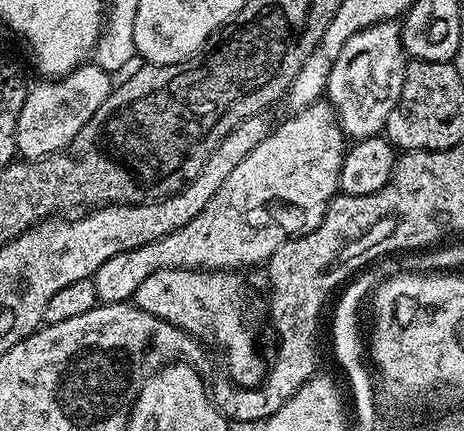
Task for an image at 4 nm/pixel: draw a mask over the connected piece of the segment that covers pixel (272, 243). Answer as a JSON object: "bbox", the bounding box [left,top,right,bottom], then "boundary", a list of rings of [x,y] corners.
{"bbox":[92,100,346,303],"boundary":[[[321,100],[304,110],[297,110],[280,127],[273,129],[226,176],[226,181],[214,196],[210,196],[210,204],[198,212],[190,224],[178,228],[173,234],[154,240],[150,244],[142,244],[133,250],[118,252],[118,256],[110,256],[102,268],[92,275],[92,283],[96,285],[96,297],[101,303],[126,302],[135,295],[138,284],[146,280],[156,270],[183,270],[199,268],[201,270],[227,270],[240,268],[236,266],[256,266],[267,263],[286,240],[297,238],[300,234],[314,232],[318,224],[322,224],[328,204],[336,197],[340,189],[340,169],[346,149],[346,135],[336,116],[336,110],[327,100]]]}

